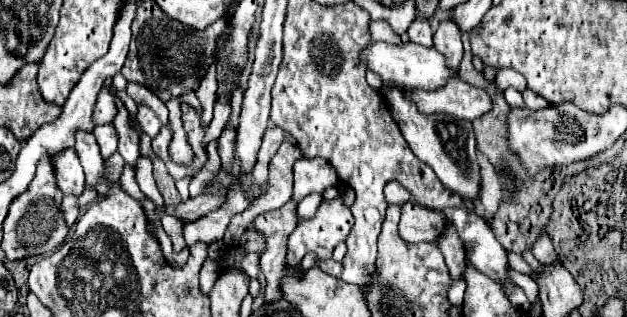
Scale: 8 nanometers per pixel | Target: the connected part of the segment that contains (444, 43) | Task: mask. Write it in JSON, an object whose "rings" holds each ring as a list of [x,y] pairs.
{"rings":[[[449,18],[437,24],[433,34],[433,44],[435,44],[435,50],[439,50],[445,56],[447,66],[453,72],[457,72],[461,64],[461,56],[463,56],[463,44],[461,44],[459,28]]]}

